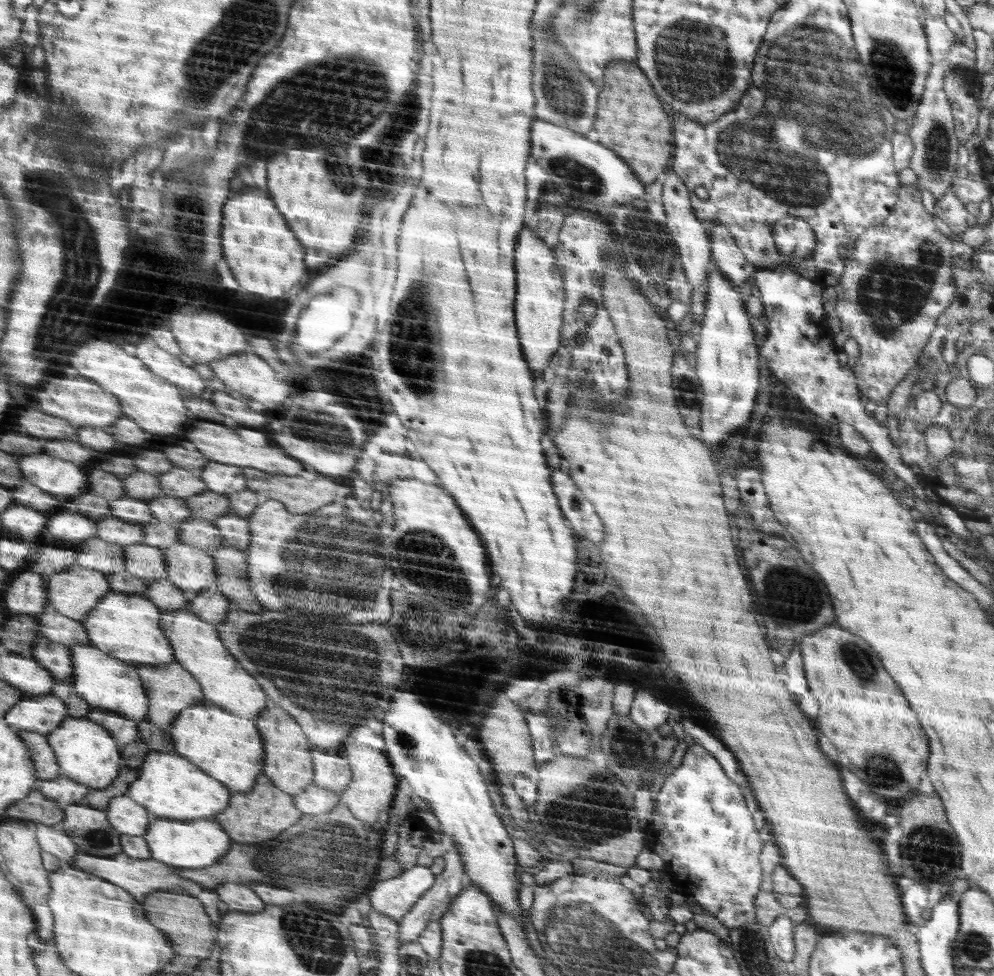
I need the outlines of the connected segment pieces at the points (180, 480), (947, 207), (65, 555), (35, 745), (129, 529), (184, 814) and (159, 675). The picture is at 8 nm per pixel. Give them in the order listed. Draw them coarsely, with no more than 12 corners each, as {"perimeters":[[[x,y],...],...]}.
{"perimeters":[[[186,468],[162,476],[164,494],[192,498],[210,490]],[[952,186],[935,202],[934,214],[953,233],[977,225],[977,218],[956,198]],[[41,546],[28,570],[45,576],[78,564],[78,551]],[[26,730],[41,780],[63,776],[56,749],[46,735]],[[114,516],[98,520],[98,537],[142,544],[146,529]],[[151,752],[128,795],[164,819],[212,819],[232,790]],[[182,664],[140,668],[151,695],[150,720],[171,729],[207,702]]]}

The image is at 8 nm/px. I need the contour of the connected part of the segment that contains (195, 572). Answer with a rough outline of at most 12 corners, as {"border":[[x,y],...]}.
{"border":[[188,543],[166,548],[170,580],[192,595],[217,590],[218,563]]}

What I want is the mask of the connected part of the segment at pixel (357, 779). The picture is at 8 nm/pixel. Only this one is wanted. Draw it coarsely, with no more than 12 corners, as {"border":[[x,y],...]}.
{"border":[[354,737],[340,752],[354,770],[341,802],[358,820],[380,824],[400,796],[385,751]]}

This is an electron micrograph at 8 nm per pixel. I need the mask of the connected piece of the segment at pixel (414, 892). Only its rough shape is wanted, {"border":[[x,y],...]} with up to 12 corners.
{"border":[[418,864],[369,892],[371,908],[399,921],[434,885]]}

